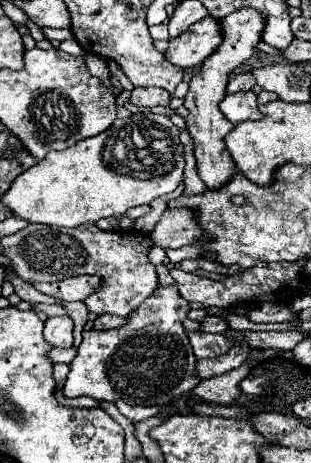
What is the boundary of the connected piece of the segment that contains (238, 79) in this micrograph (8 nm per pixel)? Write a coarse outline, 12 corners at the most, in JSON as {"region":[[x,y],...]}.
{"region":[[238,73],[230,79],[226,93],[250,91],[256,81],[252,73]]}

